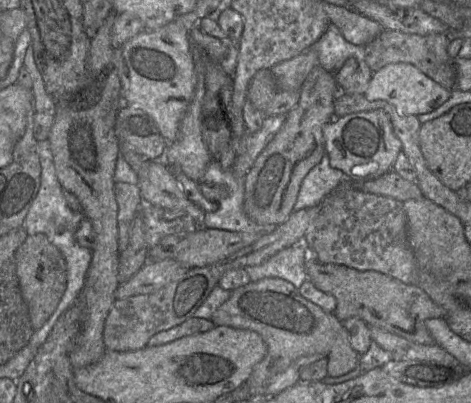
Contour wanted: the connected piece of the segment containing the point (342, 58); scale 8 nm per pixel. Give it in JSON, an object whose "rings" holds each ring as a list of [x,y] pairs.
{"rings":[[[329,24],[325,33],[313,45],[318,56],[318,65],[331,74],[339,71],[352,57],[364,58],[364,46],[355,46],[347,42],[340,31]]]}

